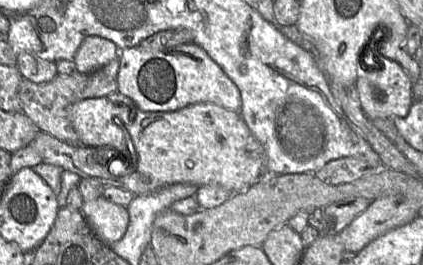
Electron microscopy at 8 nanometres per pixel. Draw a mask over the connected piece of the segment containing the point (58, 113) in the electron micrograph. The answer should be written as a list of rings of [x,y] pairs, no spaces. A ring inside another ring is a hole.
[[[119,56],[110,63],[92,73],[74,72],[69,75],[58,74],[53,80],[45,83],[34,83],[22,78],[19,86],[19,97],[23,113],[25,113],[37,127],[56,139],[72,146],[80,146],[80,139],[71,120],[72,106],[84,99],[100,98],[117,91],[117,74],[119,70]]]

